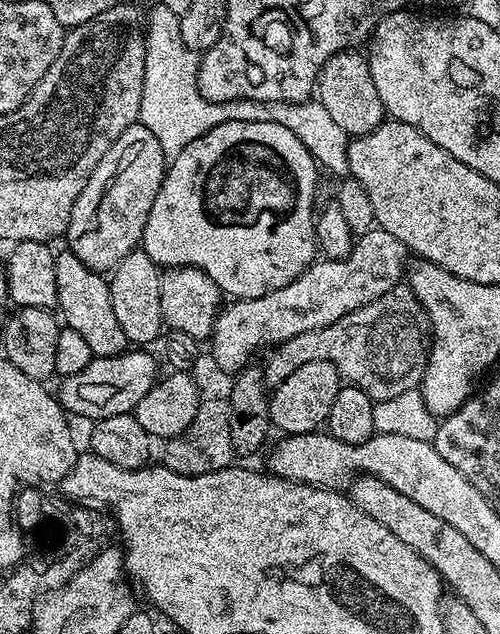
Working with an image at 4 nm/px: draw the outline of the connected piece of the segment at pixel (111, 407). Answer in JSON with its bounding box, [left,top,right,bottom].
[58,351,157,422]

